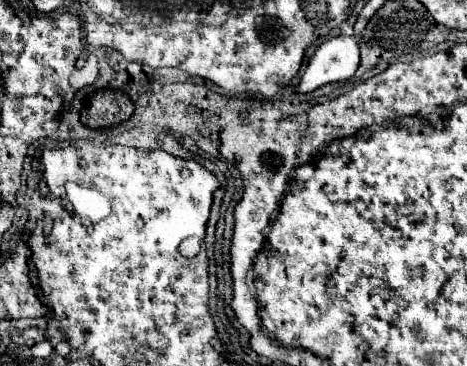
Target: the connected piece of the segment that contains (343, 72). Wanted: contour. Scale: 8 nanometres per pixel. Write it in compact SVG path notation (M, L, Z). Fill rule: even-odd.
M357 36L331 38L323 42L309 58L305 74L295 92L313 92L325 84L347 80L359 68L360 51Z

